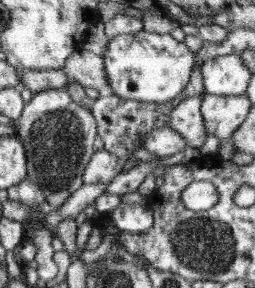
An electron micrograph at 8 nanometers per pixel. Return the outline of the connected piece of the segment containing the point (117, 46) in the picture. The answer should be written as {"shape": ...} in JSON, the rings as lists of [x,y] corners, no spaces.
{"shape":[[[145,30],[111,38],[102,57],[111,94],[155,103],[171,101],[179,96],[187,87],[193,66],[197,63],[195,53],[185,43],[173,39],[169,33],[157,34]]]}

